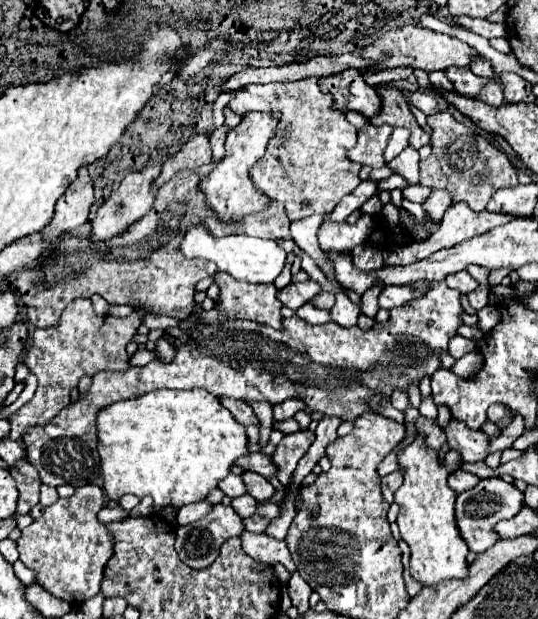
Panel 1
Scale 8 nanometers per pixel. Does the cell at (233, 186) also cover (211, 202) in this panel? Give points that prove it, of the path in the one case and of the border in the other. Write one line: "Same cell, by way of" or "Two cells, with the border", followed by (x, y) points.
Same cell, by way of (215, 185)

